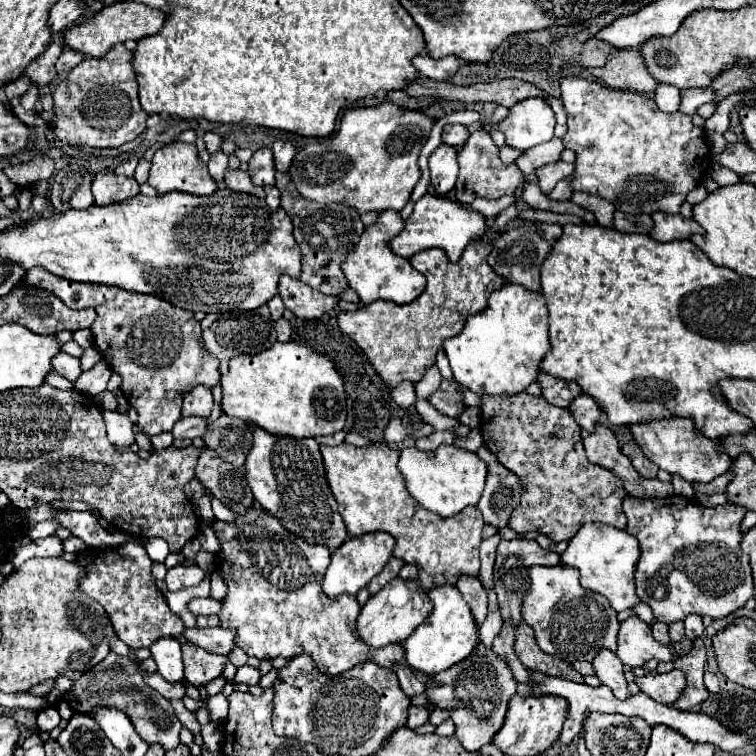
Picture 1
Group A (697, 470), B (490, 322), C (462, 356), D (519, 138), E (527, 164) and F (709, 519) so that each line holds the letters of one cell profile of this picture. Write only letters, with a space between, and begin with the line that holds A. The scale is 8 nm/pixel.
A
B C
D
E
F

